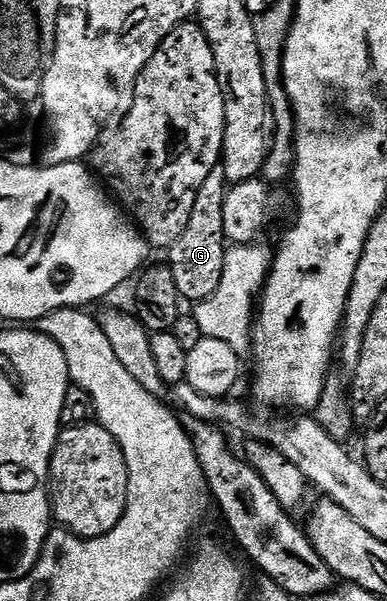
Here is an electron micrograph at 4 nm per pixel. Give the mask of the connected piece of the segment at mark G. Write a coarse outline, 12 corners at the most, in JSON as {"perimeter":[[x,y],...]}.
{"perimeter":[[213,171],[168,248],[178,296],[208,301],[227,250],[227,182]]}

